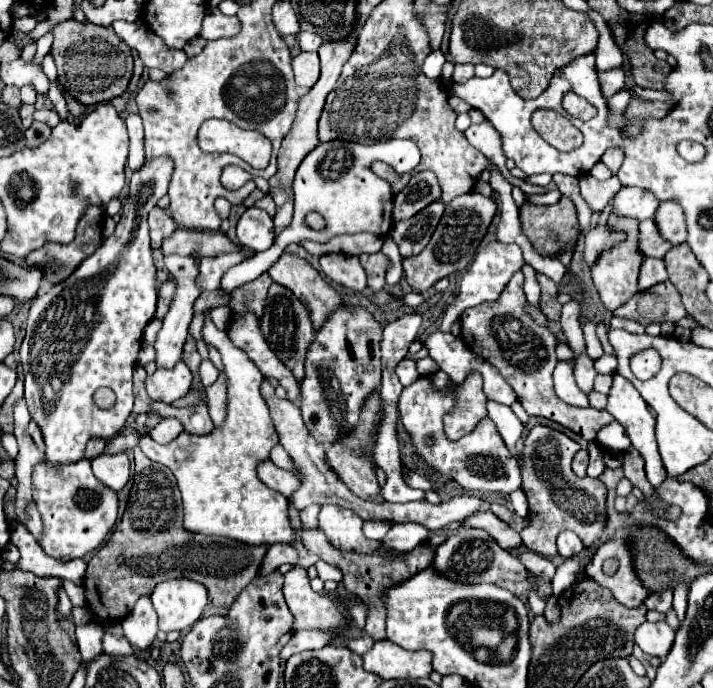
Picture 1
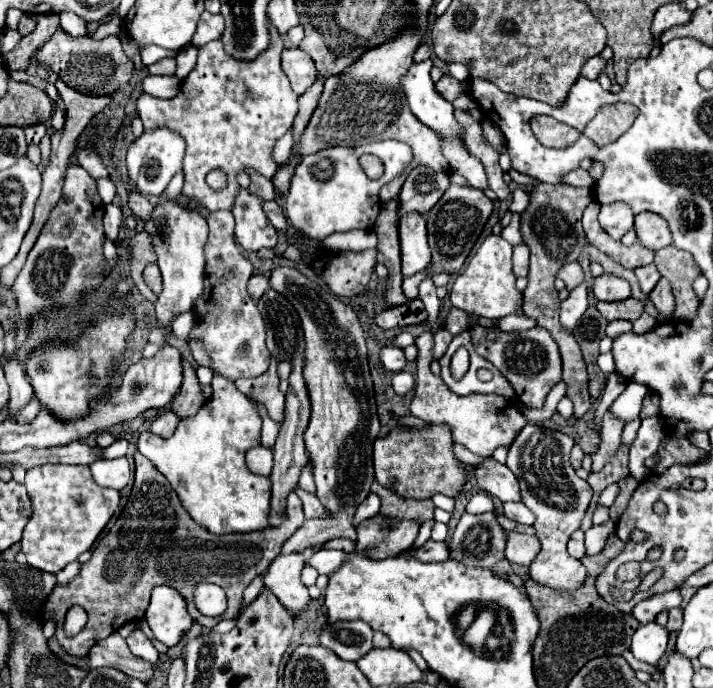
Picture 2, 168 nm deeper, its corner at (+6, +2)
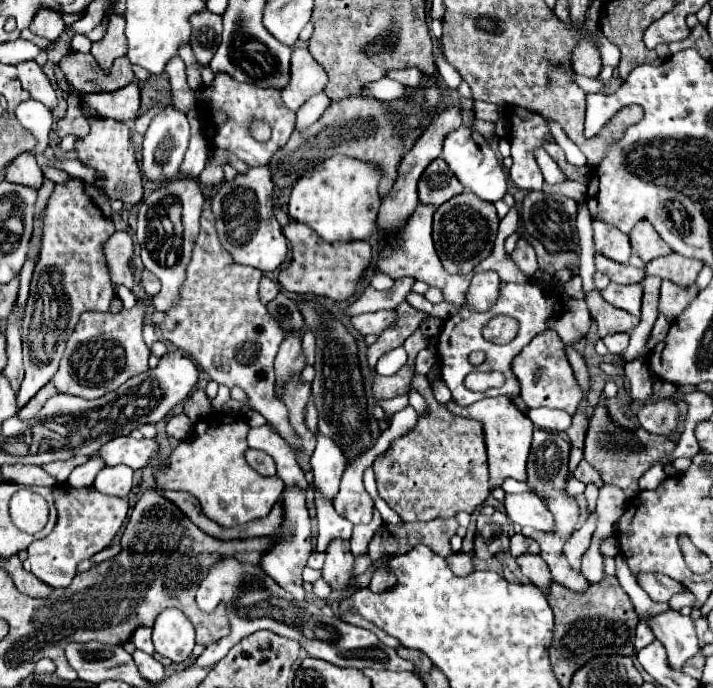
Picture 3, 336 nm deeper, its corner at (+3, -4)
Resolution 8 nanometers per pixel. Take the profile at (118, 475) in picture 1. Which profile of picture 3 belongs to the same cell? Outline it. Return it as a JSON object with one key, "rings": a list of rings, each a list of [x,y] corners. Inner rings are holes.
{"rings":[[[127,465],[105,467],[97,473],[93,487],[103,495],[127,497],[129,491],[133,489],[133,469]]]}

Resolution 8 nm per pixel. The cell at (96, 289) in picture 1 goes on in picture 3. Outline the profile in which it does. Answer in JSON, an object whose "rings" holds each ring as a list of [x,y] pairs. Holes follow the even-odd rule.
{"rings":[[[173,105],[165,107],[161,113],[157,113],[145,133],[145,141],[143,141],[143,171],[151,181],[163,183],[171,177],[175,177],[179,173],[179,165],[183,163],[183,155],[187,151],[189,145],[189,123],[187,123],[187,115],[179,109],[175,109]]]}

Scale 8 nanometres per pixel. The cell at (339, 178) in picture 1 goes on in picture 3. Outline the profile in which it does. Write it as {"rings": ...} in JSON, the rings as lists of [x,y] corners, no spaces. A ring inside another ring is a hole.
{"rings":[[[329,157],[293,185],[287,209],[295,221],[309,225],[329,243],[369,239],[371,231],[375,229],[375,219],[381,205],[377,185],[377,167],[351,161],[351,157]]]}

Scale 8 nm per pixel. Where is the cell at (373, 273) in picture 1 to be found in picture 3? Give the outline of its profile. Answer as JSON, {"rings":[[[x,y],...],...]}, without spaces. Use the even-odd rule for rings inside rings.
{"rings":[[[297,221],[289,223],[283,233],[293,249],[291,265],[279,273],[279,285],[285,291],[295,295],[323,295],[335,301],[345,301],[355,293],[355,287],[371,261],[371,245],[367,241],[327,243],[319,239],[311,227]]]}

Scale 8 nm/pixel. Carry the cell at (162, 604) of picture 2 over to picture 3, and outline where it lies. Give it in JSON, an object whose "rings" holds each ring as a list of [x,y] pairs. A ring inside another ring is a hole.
{"rings":[[[165,609],[153,627],[155,653],[169,657],[173,663],[185,661],[195,647],[195,629],[177,609]]]}

